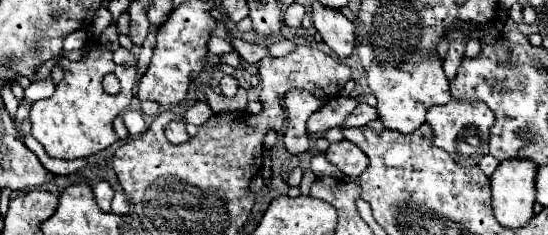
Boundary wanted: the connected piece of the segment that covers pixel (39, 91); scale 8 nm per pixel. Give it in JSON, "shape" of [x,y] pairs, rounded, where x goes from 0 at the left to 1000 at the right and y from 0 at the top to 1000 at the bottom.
{"shape":[[[93,323],[75,332],[75,340],[60,340],[53,374],[46,374],[46,417],[42,426],[75,426],[75,417],[89,417],[100,391],[100,349]]]}

